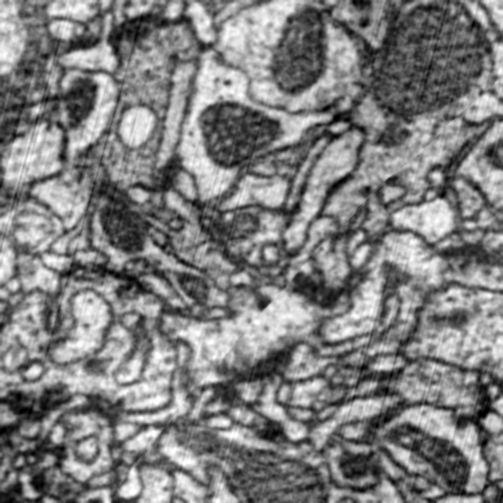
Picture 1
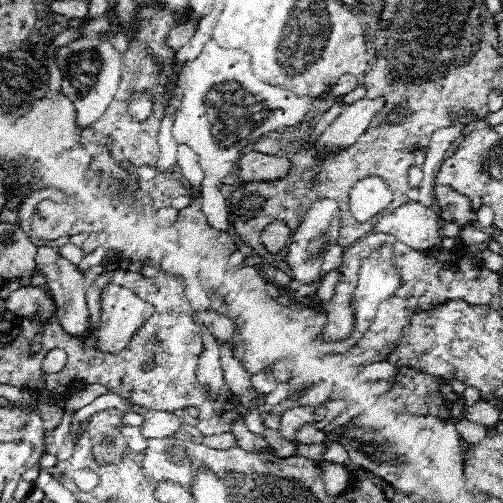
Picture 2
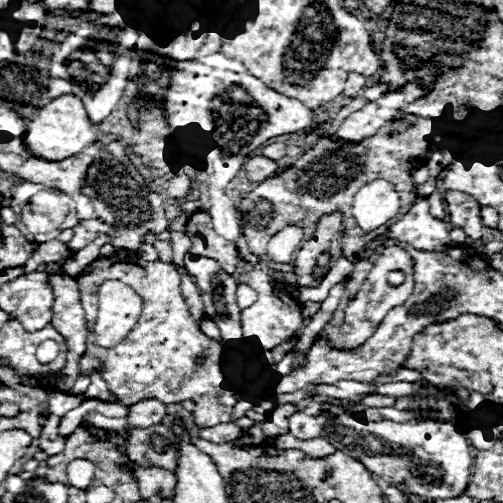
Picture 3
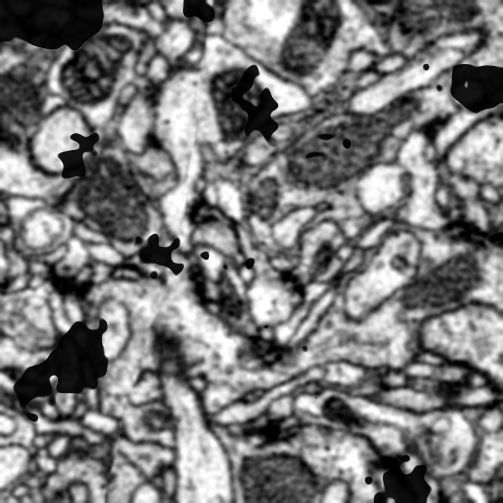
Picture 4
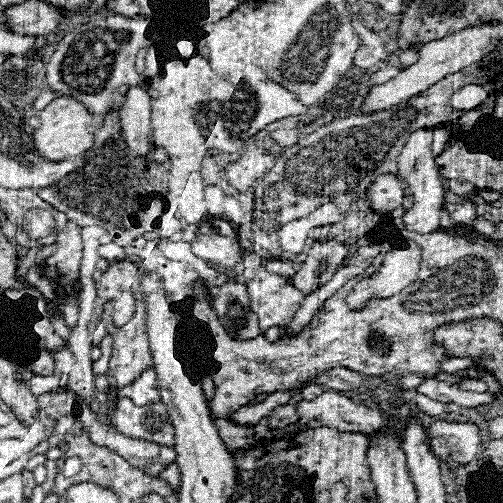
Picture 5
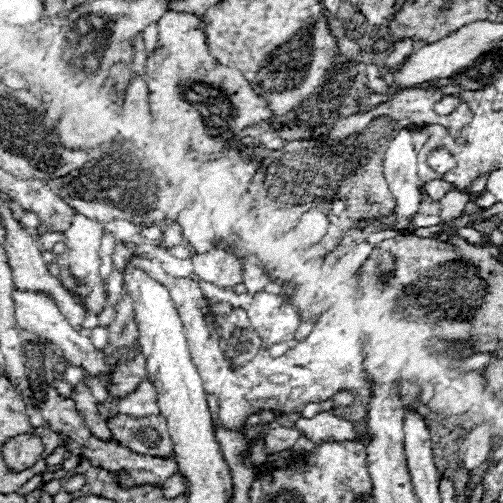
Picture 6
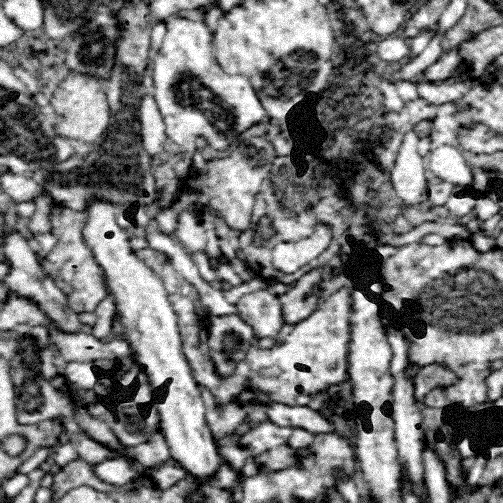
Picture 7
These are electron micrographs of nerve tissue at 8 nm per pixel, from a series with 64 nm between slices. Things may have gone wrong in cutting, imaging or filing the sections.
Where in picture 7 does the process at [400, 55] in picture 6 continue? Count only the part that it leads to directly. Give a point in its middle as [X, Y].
[419, 43]

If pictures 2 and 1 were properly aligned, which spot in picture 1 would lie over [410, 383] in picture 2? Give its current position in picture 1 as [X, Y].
[431, 374]

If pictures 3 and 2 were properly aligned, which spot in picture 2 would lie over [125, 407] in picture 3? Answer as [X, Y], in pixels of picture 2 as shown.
[133, 413]

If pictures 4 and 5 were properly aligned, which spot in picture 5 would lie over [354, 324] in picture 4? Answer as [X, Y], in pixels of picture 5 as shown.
[358, 329]

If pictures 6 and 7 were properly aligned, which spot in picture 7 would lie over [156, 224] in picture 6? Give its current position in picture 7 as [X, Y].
[147, 218]

